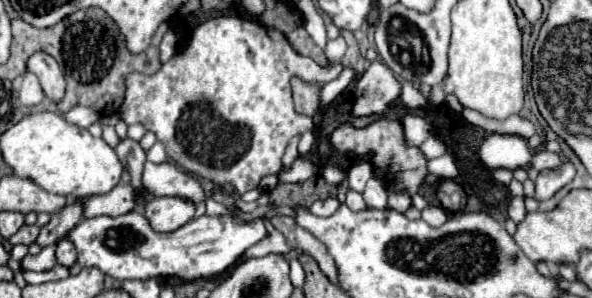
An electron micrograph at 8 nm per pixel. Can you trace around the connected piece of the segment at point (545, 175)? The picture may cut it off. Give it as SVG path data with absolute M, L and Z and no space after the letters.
M564 162L562 166L554 168L554 170L542 170L536 178L536 200L548 200L552 198L560 188L564 188L566 184L572 182L576 174L576 168L570 162Z

